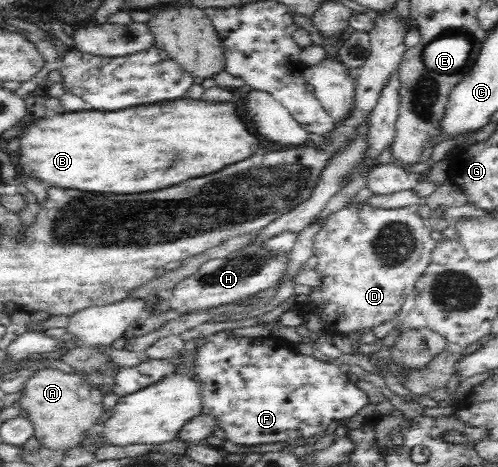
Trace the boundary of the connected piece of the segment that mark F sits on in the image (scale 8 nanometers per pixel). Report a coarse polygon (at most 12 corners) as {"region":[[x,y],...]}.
{"region":[[281,337],[196,341],[226,440],[309,438],[369,404]]}

